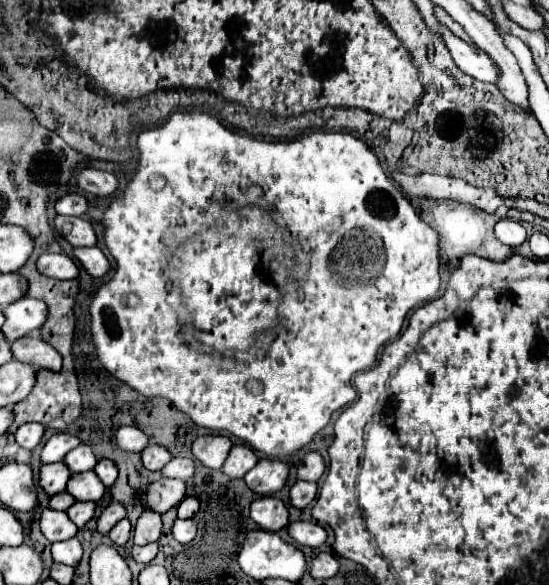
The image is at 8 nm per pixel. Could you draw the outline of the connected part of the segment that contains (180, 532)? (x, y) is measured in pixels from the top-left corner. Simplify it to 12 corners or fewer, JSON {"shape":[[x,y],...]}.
{"shape":[[175,520],[173,538],[189,544],[195,538],[195,520]]}

